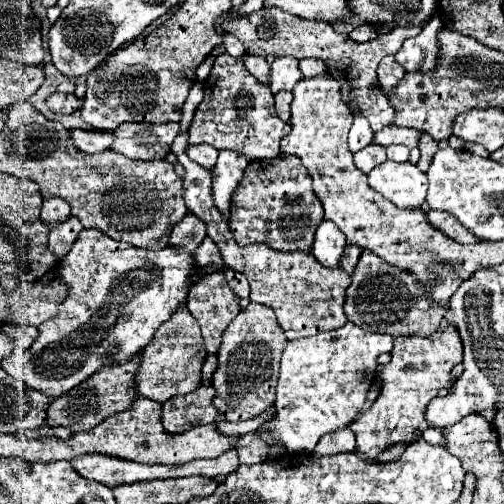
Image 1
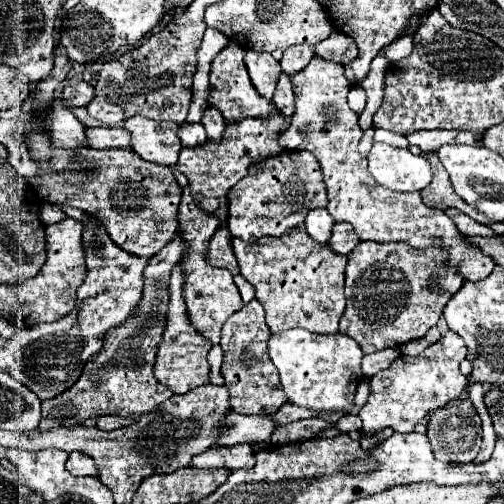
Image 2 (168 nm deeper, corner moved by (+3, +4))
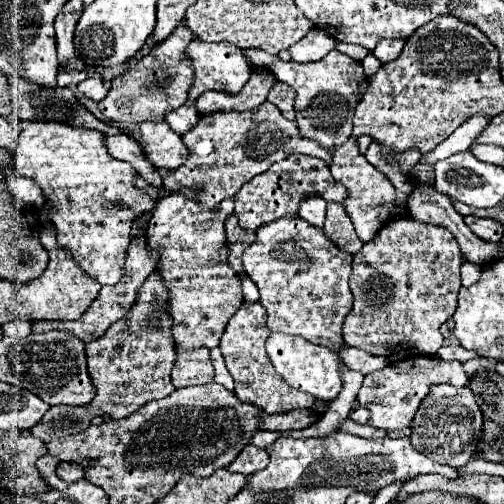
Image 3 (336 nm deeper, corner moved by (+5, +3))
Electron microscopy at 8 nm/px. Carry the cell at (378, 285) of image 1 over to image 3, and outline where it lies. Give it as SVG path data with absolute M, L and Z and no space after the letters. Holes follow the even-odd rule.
M398 218L390 222L376 234L372 242L366 242L362 250L354 256L350 288L354 294L354 308L344 322L344 338L348 346L366 350L372 356L392 356L400 350L416 348L428 356L434 356L444 338L440 334L440 326L452 318L456 310L456 298L460 290L460 246L456 246L456 238L452 238L450 230L442 226L432 226L418 222L414 218Z

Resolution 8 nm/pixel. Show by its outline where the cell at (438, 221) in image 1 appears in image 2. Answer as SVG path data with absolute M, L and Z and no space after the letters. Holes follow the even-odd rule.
M448 207L448 209L446 209L446 215L454 221L454 225L456 225L458 231L460 231L460 235L464 235L464 237L476 237L476 235L492 237L492 235L494 235L488 225L482 225L482 223L474 221L472 217L464 215L462 211L458 211L458 209L454 209L454 207Z

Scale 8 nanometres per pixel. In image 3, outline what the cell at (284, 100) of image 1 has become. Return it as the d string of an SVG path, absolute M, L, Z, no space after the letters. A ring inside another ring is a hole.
M276 82L276 86L270 90L268 94L268 100L280 108L280 112L288 118L288 120L294 120L294 90L284 84L284 82Z

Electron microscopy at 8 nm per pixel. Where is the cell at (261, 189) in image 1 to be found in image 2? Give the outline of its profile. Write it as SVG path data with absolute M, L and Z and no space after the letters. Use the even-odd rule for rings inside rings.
M284 151L250 165L246 177L238 181L228 197L228 231L242 241L256 241L264 235L280 237L300 227L306 213L328 205L326 187L318 161L308 151Z

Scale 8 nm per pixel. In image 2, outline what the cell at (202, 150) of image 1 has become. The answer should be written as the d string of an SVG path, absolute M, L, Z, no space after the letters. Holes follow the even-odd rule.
M194 123L194 125L182 125L180 131L178 131L178 137L182 141L182 147L196 147L196 145L202 145L208 141L206 137L206 131L202 129L202 123Z

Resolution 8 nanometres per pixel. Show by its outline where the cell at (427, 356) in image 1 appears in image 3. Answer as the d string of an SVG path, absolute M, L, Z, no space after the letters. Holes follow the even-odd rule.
M408 356L396 364L388 364L382 370L370 372L364 376L364 384L358 392L358 402L368 406L370 420L368 424L382 430L402 430L412 424L412 418L428 394L432 384L452 384L452 386L466 386L468 376L462 370L458 360L446 362L436 356Z

